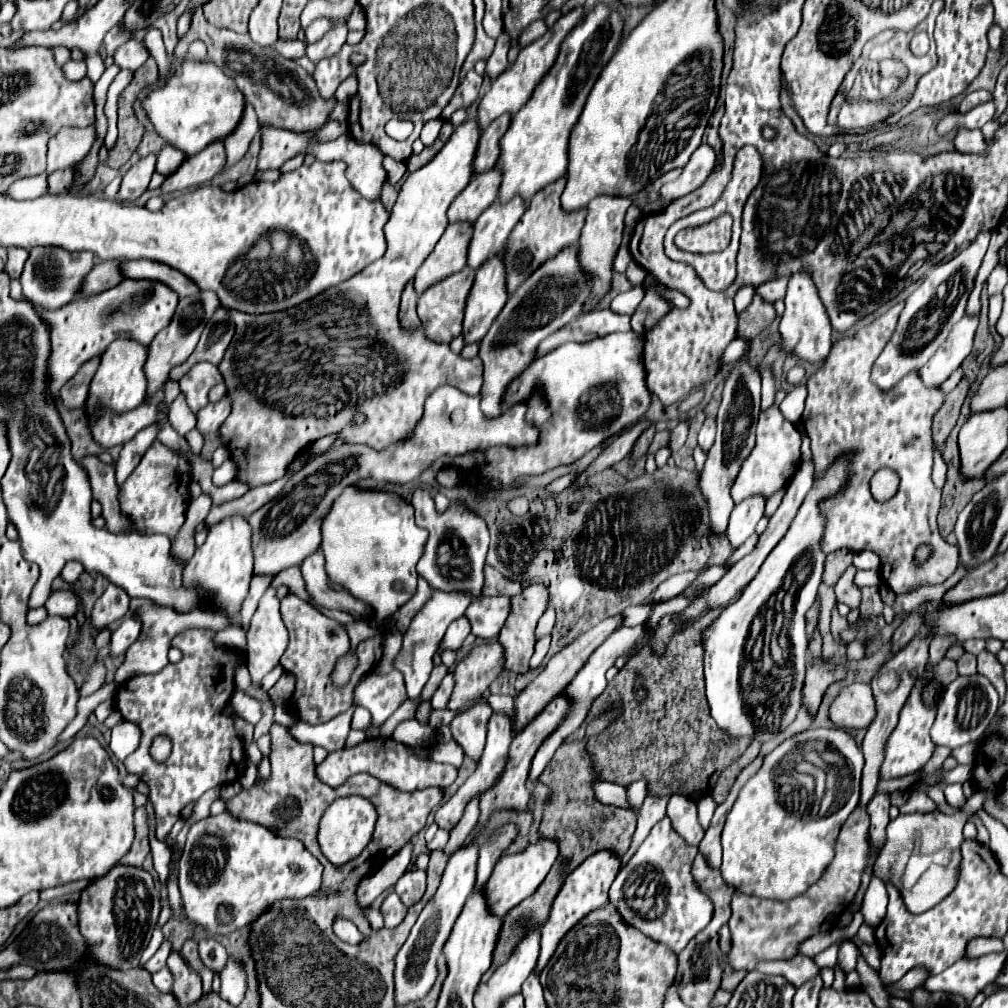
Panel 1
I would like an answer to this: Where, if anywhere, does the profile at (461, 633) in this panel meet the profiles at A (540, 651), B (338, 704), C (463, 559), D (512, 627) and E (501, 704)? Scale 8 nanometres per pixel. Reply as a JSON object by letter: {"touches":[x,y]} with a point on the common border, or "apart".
{"A":"apart","B":"apart","C":"apart","D":"apart","E":"apart"}

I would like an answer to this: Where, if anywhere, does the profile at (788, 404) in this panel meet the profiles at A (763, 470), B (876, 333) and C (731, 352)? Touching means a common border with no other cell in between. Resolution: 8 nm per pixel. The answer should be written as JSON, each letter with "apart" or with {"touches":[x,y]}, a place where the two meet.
{"A":{"touches":[786,416]},"B":{"touches":[804,402]},"C":"apart"}

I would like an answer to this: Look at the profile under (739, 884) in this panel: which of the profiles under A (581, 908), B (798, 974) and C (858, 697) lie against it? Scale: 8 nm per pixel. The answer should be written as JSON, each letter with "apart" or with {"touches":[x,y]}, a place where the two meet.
{"A":"apart","B":"apart","C":{"touches":[841,728]}}

